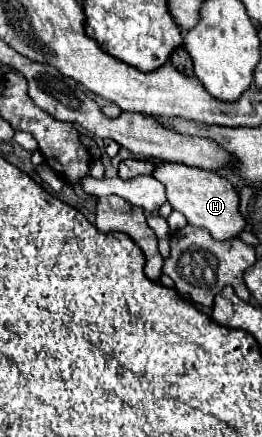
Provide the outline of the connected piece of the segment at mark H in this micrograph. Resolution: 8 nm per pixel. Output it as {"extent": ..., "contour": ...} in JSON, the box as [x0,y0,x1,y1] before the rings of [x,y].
{"extent":[154,163,246,239],"contour":[[[182,163],[158,165],[154,177],[166,185],[168,203],[172,205],[172,209],[184,213],[188,225],[208,229],[214,239],[236,239],[238,233],[246,229],[246,221],[238,211],[238,193],[226,177]]]}

